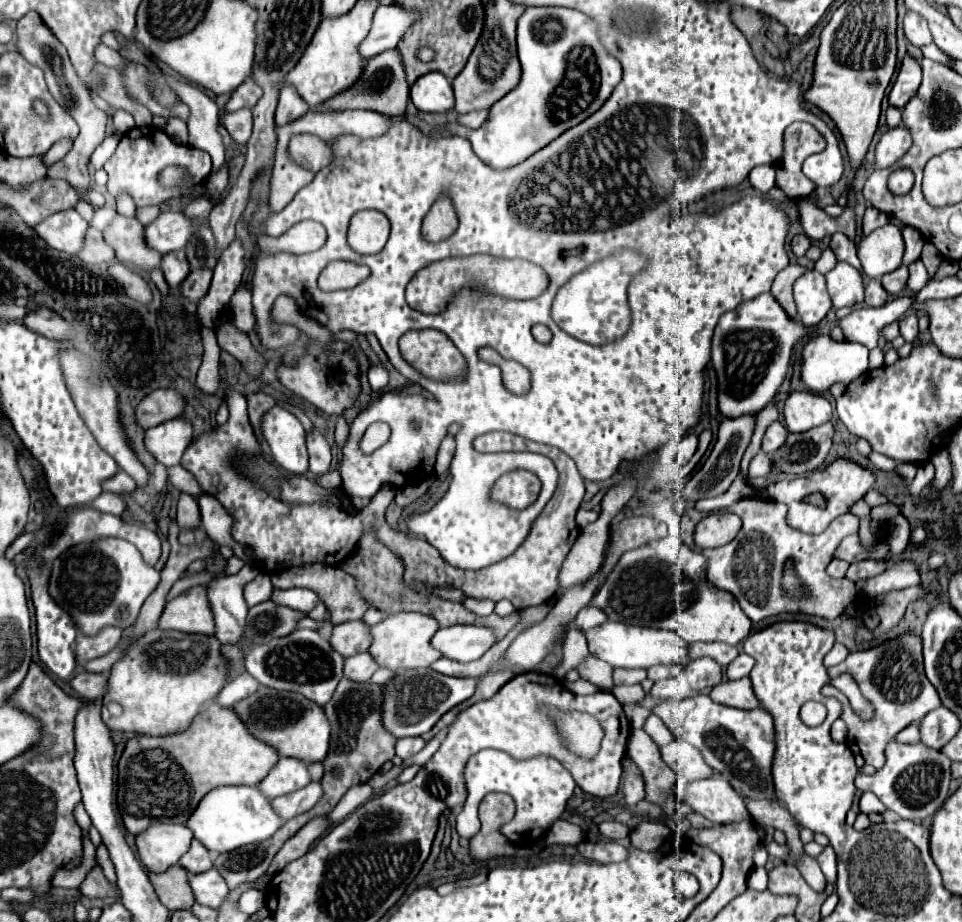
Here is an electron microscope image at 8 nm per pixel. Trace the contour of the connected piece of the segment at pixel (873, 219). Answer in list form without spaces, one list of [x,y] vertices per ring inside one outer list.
[[[868,207],[864,213],[864,219],[862,219],[862,235],[868,235],[870,231],[882,227],[884,223],[886,223],[886,215],[874,207]]]

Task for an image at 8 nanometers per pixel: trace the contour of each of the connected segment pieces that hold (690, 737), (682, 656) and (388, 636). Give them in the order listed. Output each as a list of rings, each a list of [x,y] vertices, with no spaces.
[[[708,695],[680,701],[662,701],[652,709],[676,739],[686,741],[700,749],[706,763],[730,781],[730,785],[748,799],[774,799],[774,785],[770,775],[774,755],[774,725],[772,717],[764,709],[734,709],[714,703]]]
[[[606,621],[586,633],[588,639],[588,649],[592,655],[598,659],[606,661],[608,665],[616,667],[626,667],[626,669],[648,669],[658,663],[678,663],[684,665],[688,661],[688,651],[686,643],[672,631],[656,631],[650,627],[636,627],[636,625],[626,625],[626,623],[616,623],[616,621]]]
[[[396,613],[388,615],[384,621],[374,625],[372,631],[372,645],[370,653],[376,659],[380,667],[388,667],[392,671],[396,669],[416,669],[416,667],[430,667],[436,659],[442,657],[440,651],[432,647],[432,637],[440,629],[438,621],[424,613]]]

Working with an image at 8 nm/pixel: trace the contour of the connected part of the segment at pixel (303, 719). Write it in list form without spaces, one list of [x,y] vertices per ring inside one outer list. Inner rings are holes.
[[[260,687],[254,695],[234,705],[240,719],[246,723],[250,733],[260,741],[272,745],[280,757],[294,757],[308,763],[324,761],[330,745],[330,725],[324,709],[314,701],[292,691],[278,691]]]

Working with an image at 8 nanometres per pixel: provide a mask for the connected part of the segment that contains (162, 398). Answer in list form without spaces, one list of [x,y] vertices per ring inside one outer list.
[[[156,389],[138,403],[136,421],[144,429],[150,429],[150,427],[160,425],[164,421],[180,417],[184,407],[186,407],[186,401],[178,391],[174,391],[174,389]]]

